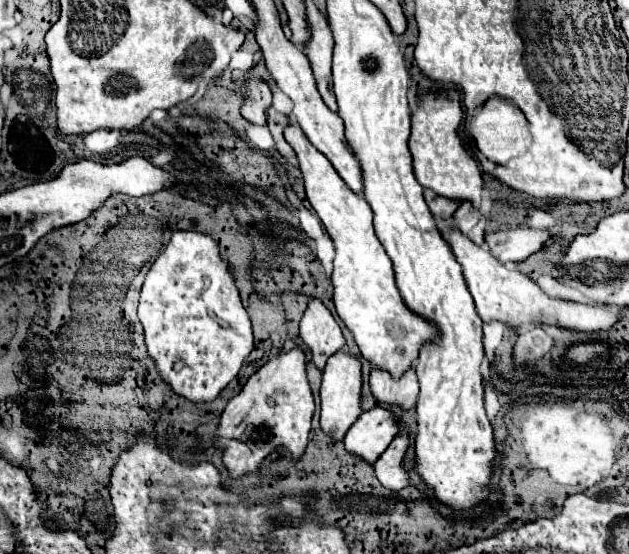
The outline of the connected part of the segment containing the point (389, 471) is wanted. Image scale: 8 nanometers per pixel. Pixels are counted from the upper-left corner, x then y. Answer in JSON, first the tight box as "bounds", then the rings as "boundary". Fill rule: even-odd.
{"bounds":[373,433,409,491],"boundary":[[[401,433],[393,439],[393,443],[383,451],[383,455],[375,461],[373,465],[373,471],[375,471],[375,477],[379,479],[379,483],[385,487],[385,489],[391,489],[391,491],[401,491],[409,485],[409,477],[407,477],[407,471],[401,469],[401,459],[405,455],[405,449],[409,447],[409,439],[407,439],[407,433]]]}

